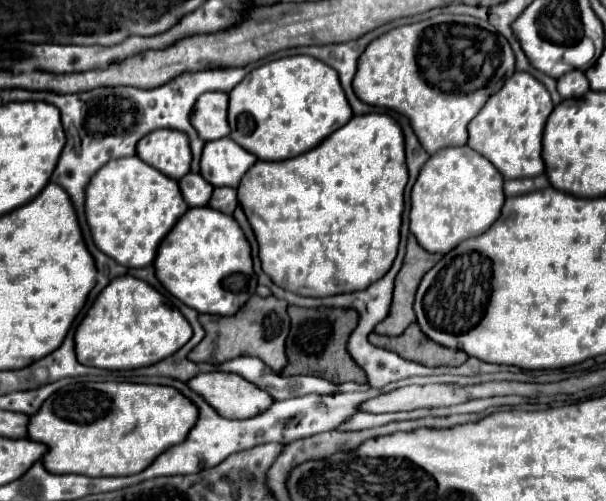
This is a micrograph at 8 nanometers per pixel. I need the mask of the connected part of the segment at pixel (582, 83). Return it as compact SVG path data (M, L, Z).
M569 71L557 79L557 91L563 99L579 99L589 91L589 81L583 71Z

